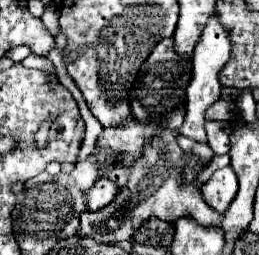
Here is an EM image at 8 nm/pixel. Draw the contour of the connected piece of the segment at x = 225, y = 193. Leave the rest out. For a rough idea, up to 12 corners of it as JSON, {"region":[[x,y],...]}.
{"region":[[232,167],[218,169],[202,185],[202,197],[224,213],[238,193]]}

